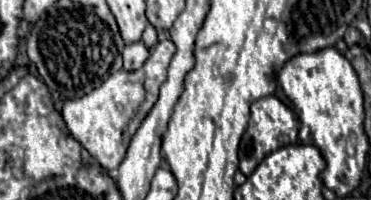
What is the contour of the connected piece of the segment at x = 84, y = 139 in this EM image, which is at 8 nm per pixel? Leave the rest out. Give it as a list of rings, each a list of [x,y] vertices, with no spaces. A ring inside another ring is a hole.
[[[160,39],[150,49],[150,57],[140,69],[136,71],[120,69],[118,73],[112,73],[106,81],[102,81],[100,87],[86,93],[84,97],[64,101],[62,117],[70,133],[88,149],[88,153],[106,171],[116,169],[124,161],[130,137],[136,133],[144,117],[150,113],[150,109],[158,101],[158,91],[160,91],[160,85],[166,81],[166,69],[174,51],[176,47],[170,39]]]

